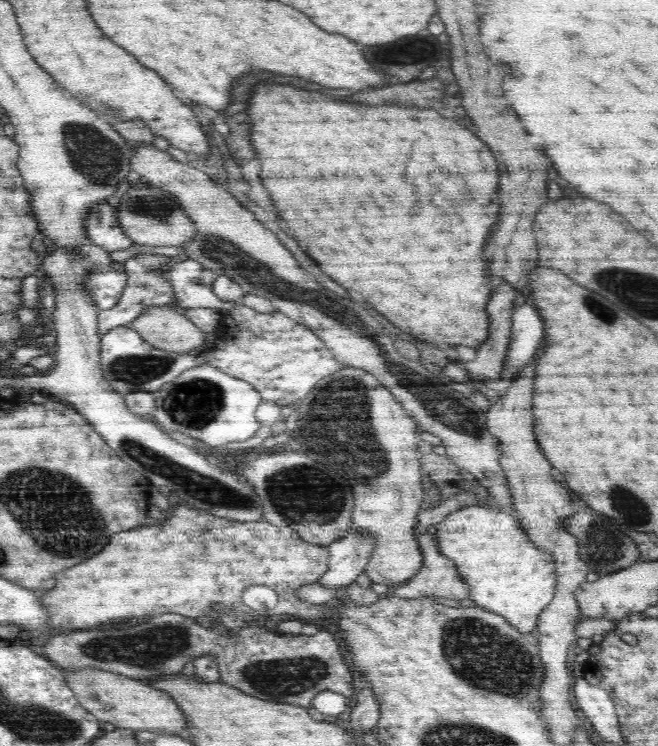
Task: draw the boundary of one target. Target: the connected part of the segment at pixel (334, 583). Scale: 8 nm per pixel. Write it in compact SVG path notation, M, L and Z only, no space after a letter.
M348 527L342 538L327 546L329 570L317 583L332 589L352 585L366 571L376 547L376 539L366 531Z

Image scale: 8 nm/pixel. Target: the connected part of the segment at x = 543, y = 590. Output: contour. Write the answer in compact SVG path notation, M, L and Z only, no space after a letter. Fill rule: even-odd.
M483 504L456 510L434 528L440 553L458 567L463 582L470 586L470 599L534 638L540 614L552 602L557 587L552 554L532 544L516 517Z

